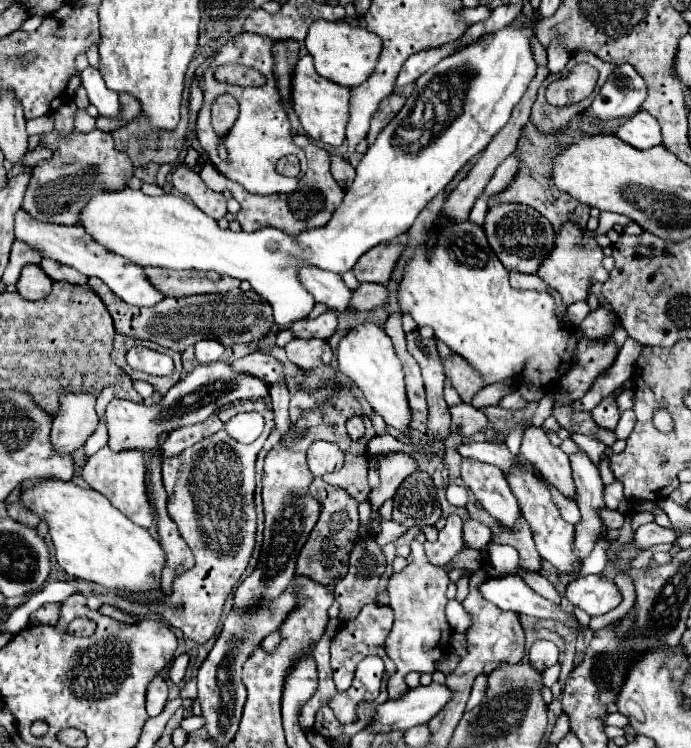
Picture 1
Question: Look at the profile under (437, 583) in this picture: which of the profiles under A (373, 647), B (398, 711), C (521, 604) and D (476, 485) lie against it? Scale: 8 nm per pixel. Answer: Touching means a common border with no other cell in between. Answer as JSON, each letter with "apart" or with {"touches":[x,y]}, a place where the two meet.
{"A":{"touches":[386,652]},"B":{"touches":[399,697]},"C":"apart","D":"apart"}

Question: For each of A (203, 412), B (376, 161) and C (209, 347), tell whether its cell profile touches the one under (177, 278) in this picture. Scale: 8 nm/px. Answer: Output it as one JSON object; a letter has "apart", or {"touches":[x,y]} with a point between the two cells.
{"A":"apart","B":{"touches":[194,270]},"C":"apart"}

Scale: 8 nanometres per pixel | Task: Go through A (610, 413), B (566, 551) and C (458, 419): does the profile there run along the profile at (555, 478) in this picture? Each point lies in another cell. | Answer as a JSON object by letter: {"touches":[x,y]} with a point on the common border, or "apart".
{"A":"apart","B":{"touches":[541,476]},"C":"apart"}

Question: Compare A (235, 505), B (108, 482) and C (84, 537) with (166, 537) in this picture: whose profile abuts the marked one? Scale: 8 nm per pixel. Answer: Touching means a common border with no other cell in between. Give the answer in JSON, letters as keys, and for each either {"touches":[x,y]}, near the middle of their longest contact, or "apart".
{"A":{"touches":[177,530]},"B":{"touches":[154,510]},"C":{"touches":[165,561]}}

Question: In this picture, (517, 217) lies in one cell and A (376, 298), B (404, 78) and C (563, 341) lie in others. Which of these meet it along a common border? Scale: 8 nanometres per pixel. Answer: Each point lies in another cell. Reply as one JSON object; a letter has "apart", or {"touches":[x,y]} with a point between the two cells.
{"A":"apart","B":"apart","C":{"touches":[493,251]}}

